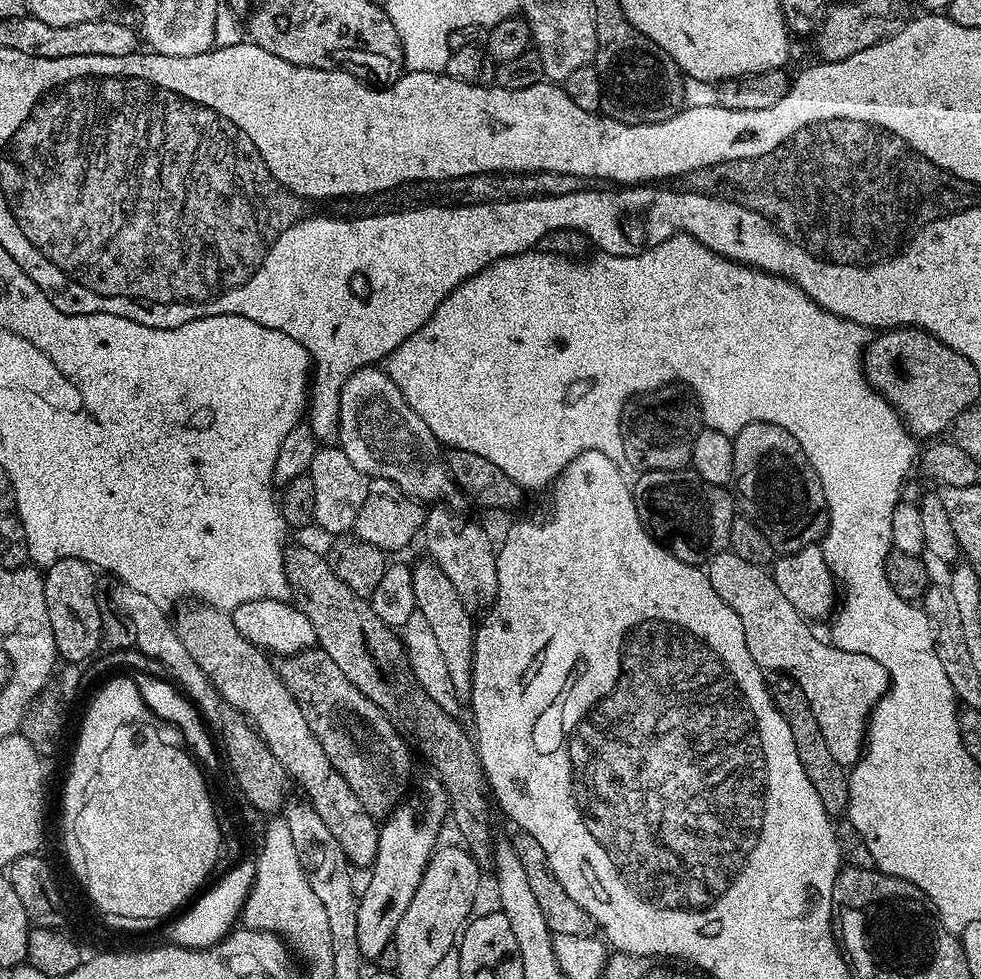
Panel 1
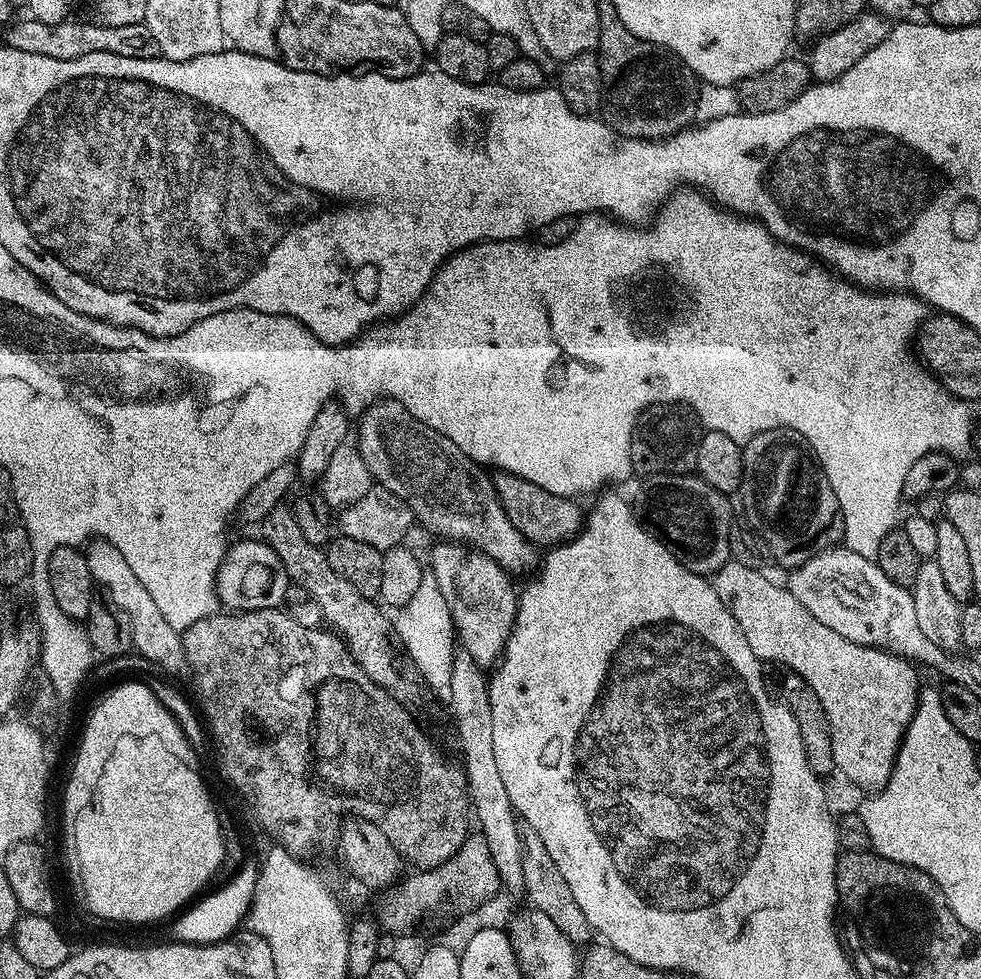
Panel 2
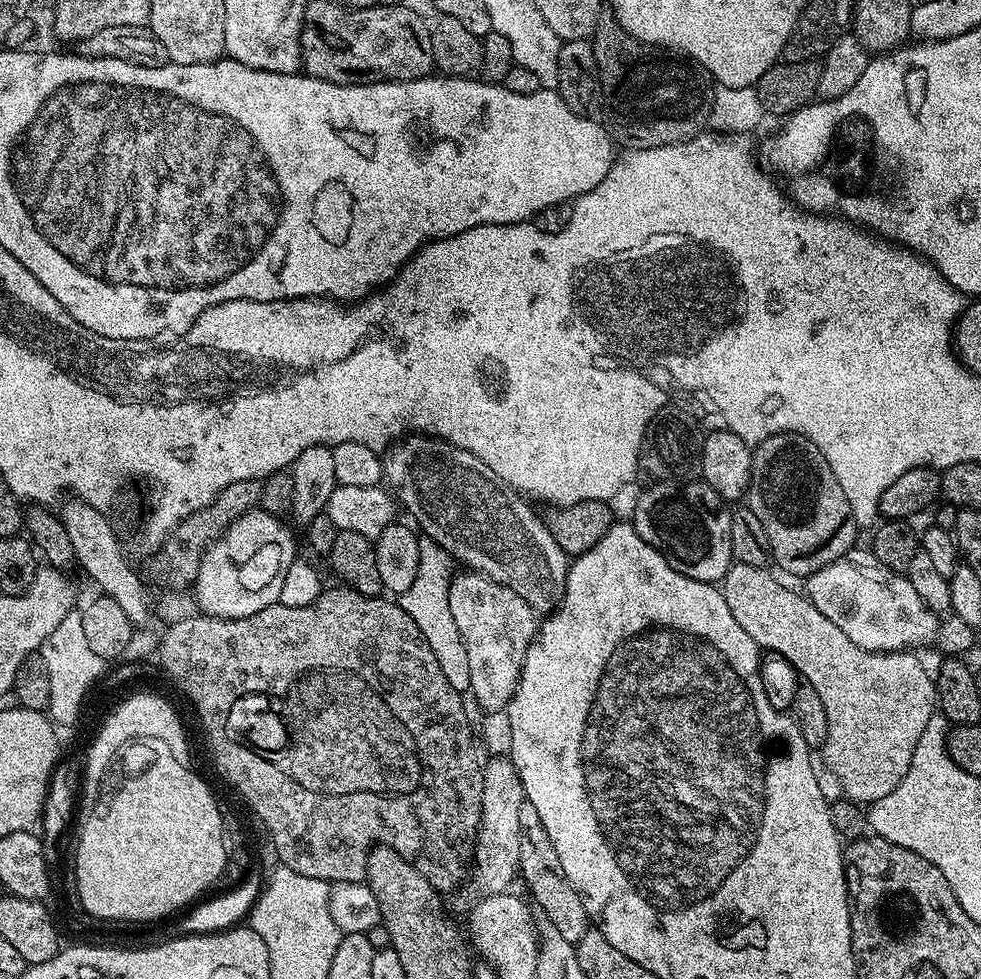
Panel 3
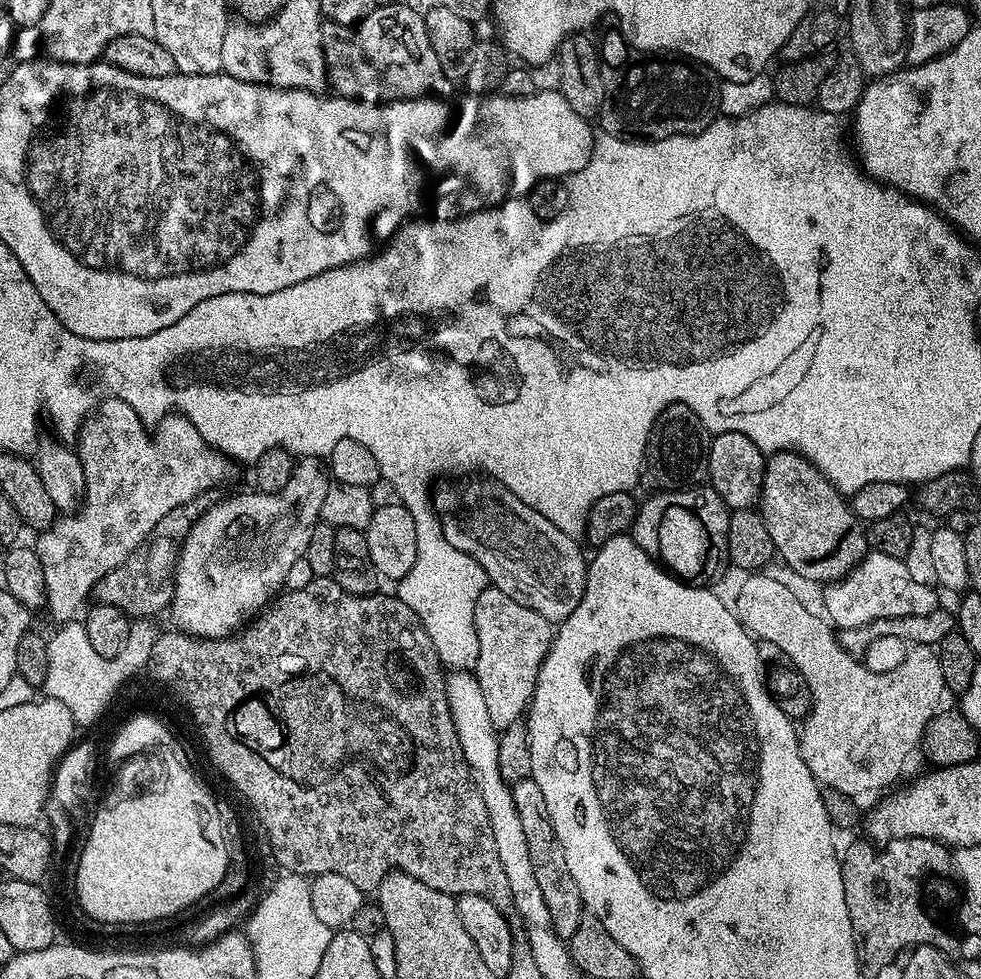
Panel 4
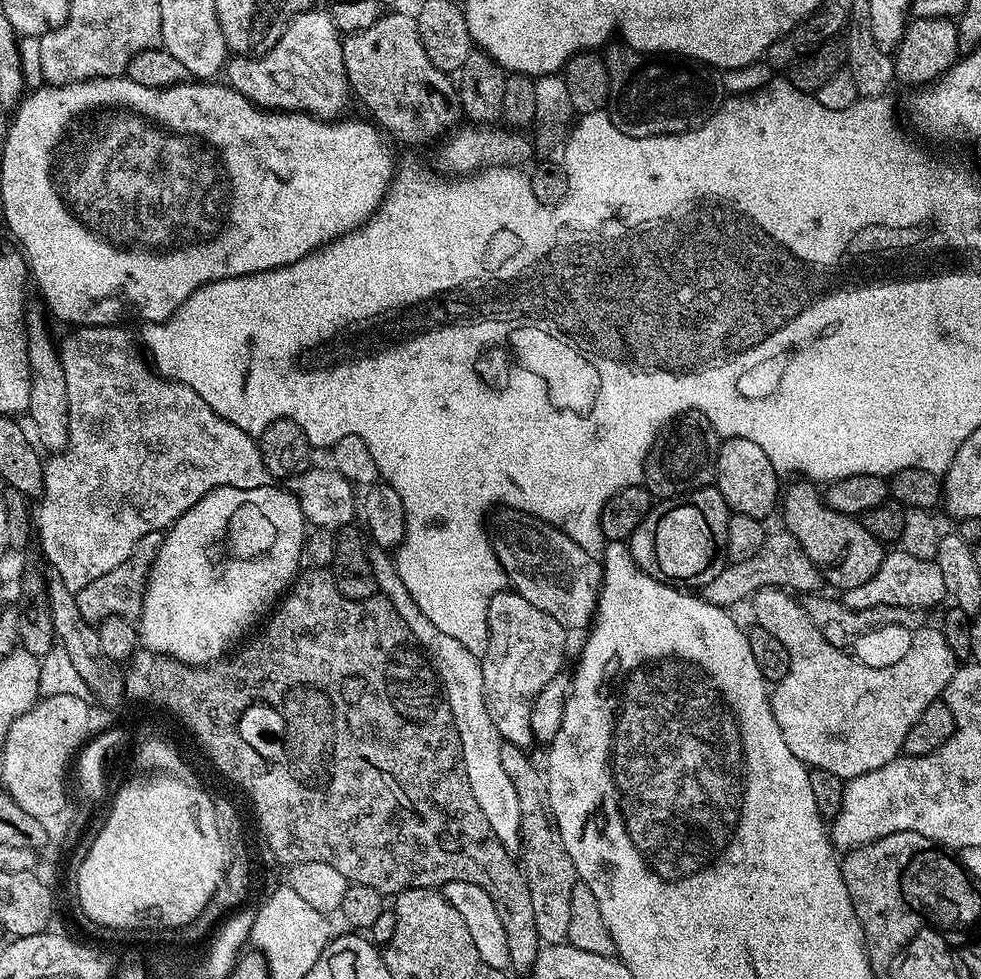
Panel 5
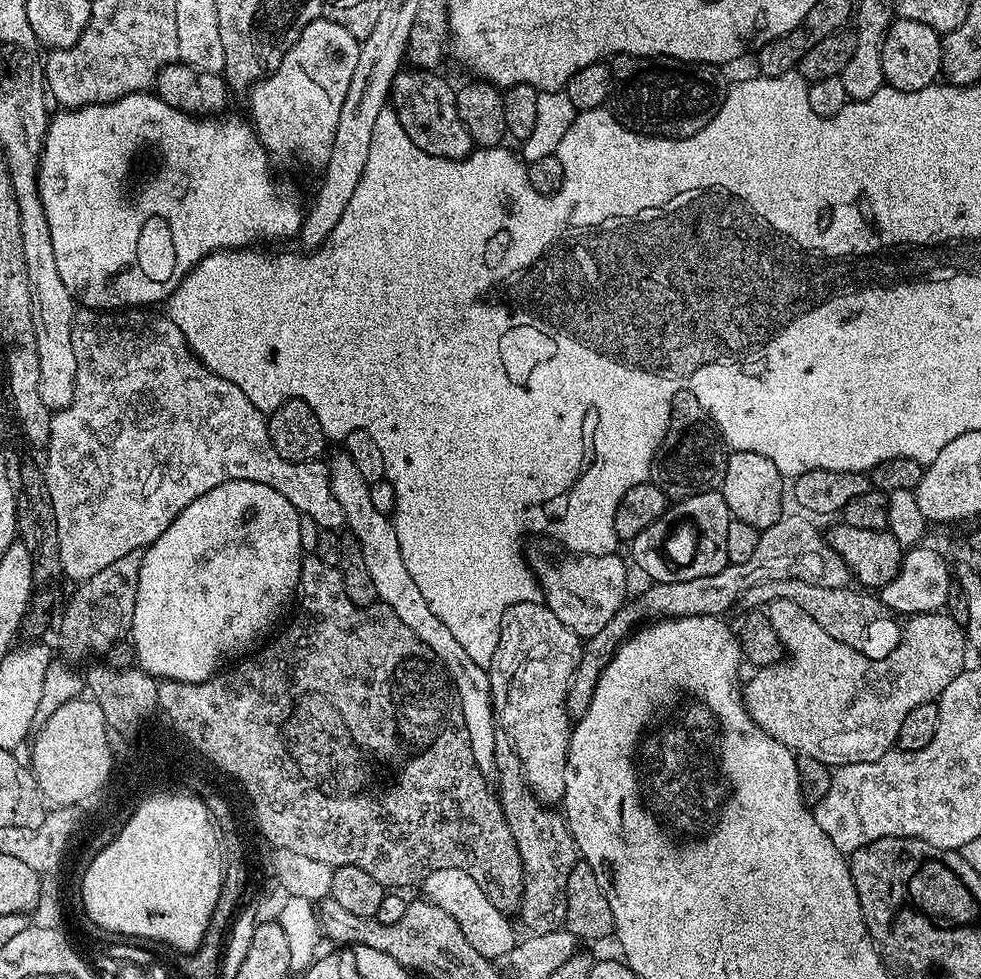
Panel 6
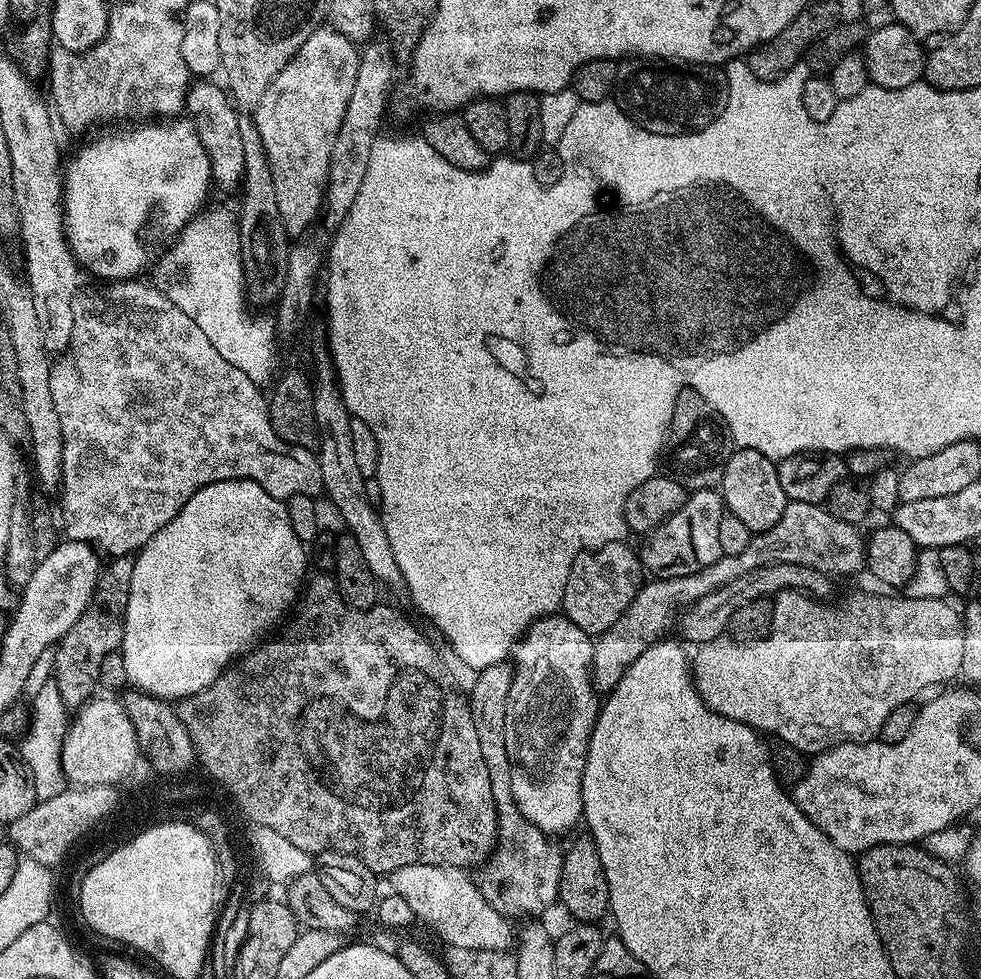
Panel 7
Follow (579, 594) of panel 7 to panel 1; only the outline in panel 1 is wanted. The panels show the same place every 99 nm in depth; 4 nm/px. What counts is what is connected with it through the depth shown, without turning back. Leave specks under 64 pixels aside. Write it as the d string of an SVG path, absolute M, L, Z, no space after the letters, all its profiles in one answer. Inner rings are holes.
M383 367L360 368L342 386L338 447L365 476L394 482L394 486L415 500L444 502L447 496L458 492L457 484L442 459L440 441L430 426L414 414L402 390Z

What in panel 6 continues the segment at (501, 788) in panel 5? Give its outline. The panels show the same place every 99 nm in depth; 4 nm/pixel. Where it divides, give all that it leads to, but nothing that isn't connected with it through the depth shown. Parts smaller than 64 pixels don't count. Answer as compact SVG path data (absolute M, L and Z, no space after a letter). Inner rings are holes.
M340 450L327 461L328 477L332 496L338 498L338 506L342 506L342 514L347 531L358 542L362 550L362 558L370 569L370 579L374 581L376 599L381 604L390 606L414 634L423 642L440 662L441 668L448 673L452 688L456 692L456 701L460 703L462 718L466 726L466 734L470 738L470 750L474 750L474 762L481 772L492 772L494 764L494 742L498 735L494 725L494 709L492 706L492 687L488 681L489 669L485 665L474 662L466 650L458 643L458 638L438 622L438 614L430 610L426 598L422 598L422 590L418 590L414 578L410 578L410 570L402 562L402 546L398 546L398 534L391 519L377 510L371 502L371 490L366 478L354 466L354 458L346 450Z

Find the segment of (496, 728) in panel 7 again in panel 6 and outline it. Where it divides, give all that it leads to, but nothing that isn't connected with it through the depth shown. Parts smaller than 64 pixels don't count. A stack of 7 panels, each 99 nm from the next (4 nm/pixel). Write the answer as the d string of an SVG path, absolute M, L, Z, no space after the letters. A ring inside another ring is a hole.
M502 734L497 735L494 742L492 772L496 776L494 788L498 793L500 808L510 826L510 834L514 834L516 849L522 860L524 896L520 899L519 919L524 919L525 926L529 928L527 931L532 934L563 929L566 918L566 881L570 878L570 870L578 862L572 831L564 823L559 811L541 804L528 789L518 754Z

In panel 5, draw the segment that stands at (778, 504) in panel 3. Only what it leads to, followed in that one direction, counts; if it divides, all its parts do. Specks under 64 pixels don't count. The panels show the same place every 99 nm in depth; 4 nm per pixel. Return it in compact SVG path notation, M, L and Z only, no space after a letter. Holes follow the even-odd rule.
M804 478L797 481L789 488L787 485L782 492L783 527L794 536L797 546L817 568L821 577L839 590L862 586L862 582L874 578L885 558L885 545L876 540L857 517L830 510L821 489L815 483Z

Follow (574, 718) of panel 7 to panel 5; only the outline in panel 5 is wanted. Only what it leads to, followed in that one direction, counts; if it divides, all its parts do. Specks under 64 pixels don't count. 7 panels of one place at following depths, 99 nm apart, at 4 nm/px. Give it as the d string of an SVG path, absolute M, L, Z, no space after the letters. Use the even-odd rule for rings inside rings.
M505 590L494 594L488 603L488 649L481 659L486 710L507 743L528 746L533 743L531 710L539 692L562 672L564 647L569 633L554 622L550 614L538 610L518 593Z

